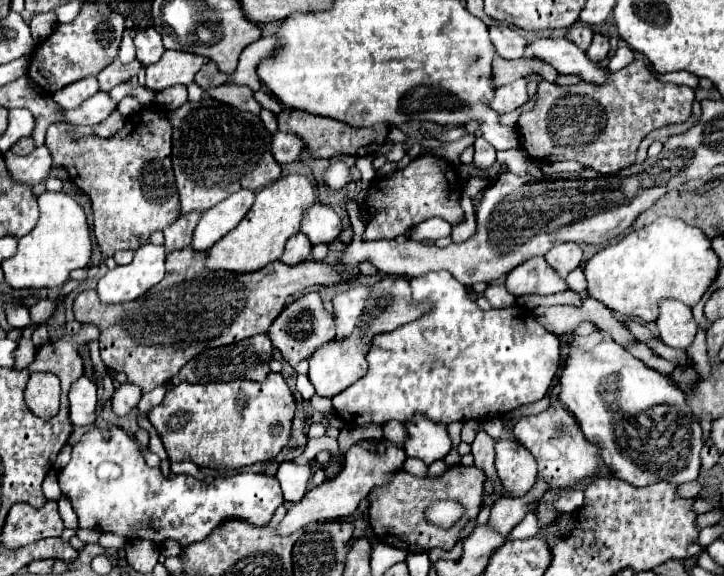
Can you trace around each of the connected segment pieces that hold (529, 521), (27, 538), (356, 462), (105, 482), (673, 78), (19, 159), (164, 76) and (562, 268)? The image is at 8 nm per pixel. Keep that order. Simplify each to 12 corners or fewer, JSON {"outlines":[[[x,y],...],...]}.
{"outlines":[[[527,514],[509,534],[511,540],[535,536],[537,516]],[[19,502],[7,514],[1,542],[21,548],[61,536],[57,502]],[[360,444],[343,470],[291,504],[275,528],[289,536],[309,522],[353,514],[371,488],[403,468],[405,450]],[[91,424],[59,470],[79,528],[205,540],[261,526],[277,478],[165,480],[117,424]],[[684,70],[663,75],[662,82],[686,85],[697,90],[699,78]],[[45,146],[27,156],[5,152],[11,178],[29,188],[51,170]],[[165,50],[145,66],[147,88],[187,86],[203,66],[199,54]],[[577,242],[557,244],[545,254],[551,268],[565,278],[583,260]]]}

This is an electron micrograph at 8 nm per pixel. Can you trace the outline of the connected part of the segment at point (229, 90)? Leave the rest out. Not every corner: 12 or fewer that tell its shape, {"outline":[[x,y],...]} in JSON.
{"outline":[[223,84],[207,92],[223,104],[259,114],[261,104],[245,86]]}

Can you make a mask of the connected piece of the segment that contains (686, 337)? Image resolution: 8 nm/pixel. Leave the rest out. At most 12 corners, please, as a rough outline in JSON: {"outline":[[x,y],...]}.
{"outline":[[661,300],[661,340],[685,350],[697,332],[691,308]]}

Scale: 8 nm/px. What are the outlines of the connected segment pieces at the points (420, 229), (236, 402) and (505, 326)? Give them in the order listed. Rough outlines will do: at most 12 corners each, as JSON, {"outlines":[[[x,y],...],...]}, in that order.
{"outlines":[[[433,217],[411,228],[410,239],[435,241],[451,235],[451,225]],[[265,382],[171,386],[149,412],[171,462],[235,470],[287,444]],[[445,270],[333,398],[347,424],[503,416],[541,400],[559,338],[479,310]]]}

